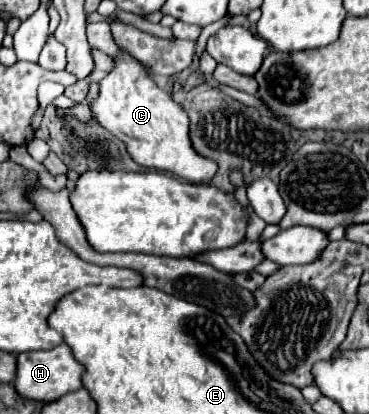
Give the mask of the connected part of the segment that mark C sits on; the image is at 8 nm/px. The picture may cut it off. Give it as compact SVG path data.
M119 48L119 54L113 56L113 62L113 70L99 82L99 100L89 104L93 116L103 124L103 128L125 142L137 164L173 172L175 176L195 184L209 180L217 172L217 164L193 152L189 140L189 118L183 106L155 82L139 60L131 58L129 52L123 52L123 48Z

